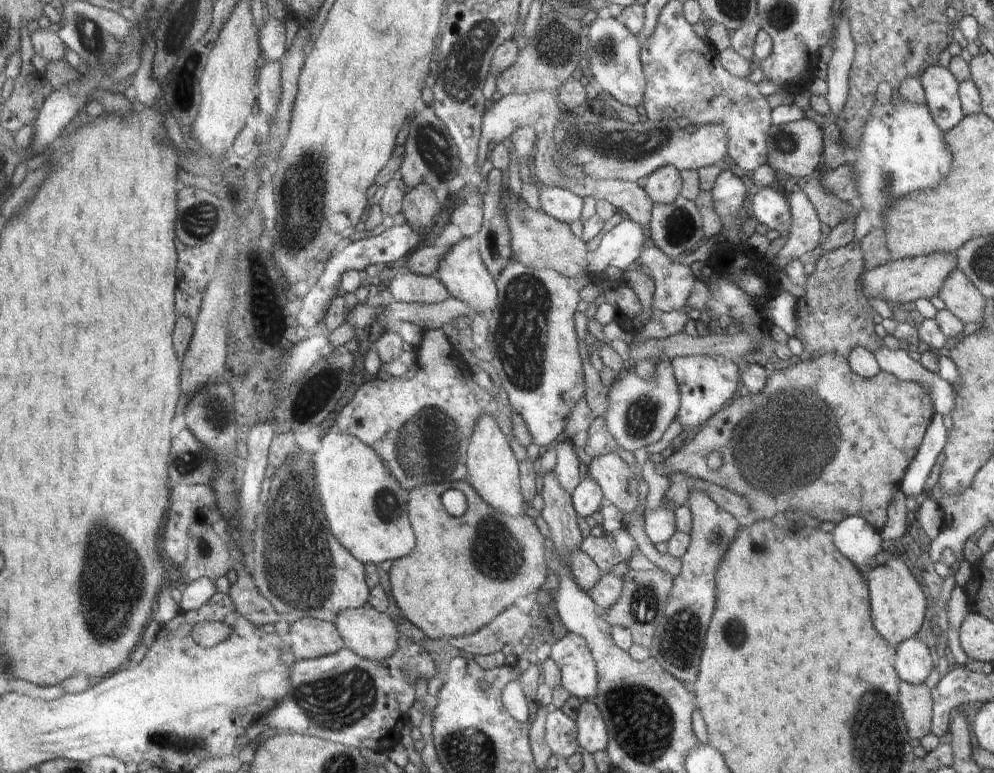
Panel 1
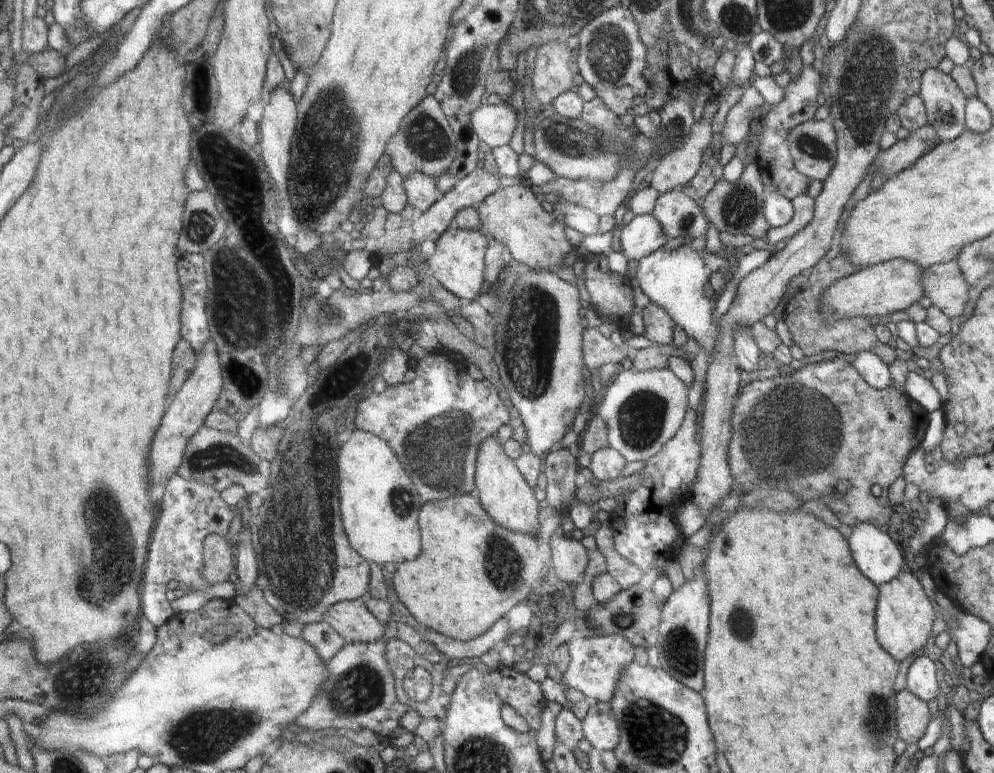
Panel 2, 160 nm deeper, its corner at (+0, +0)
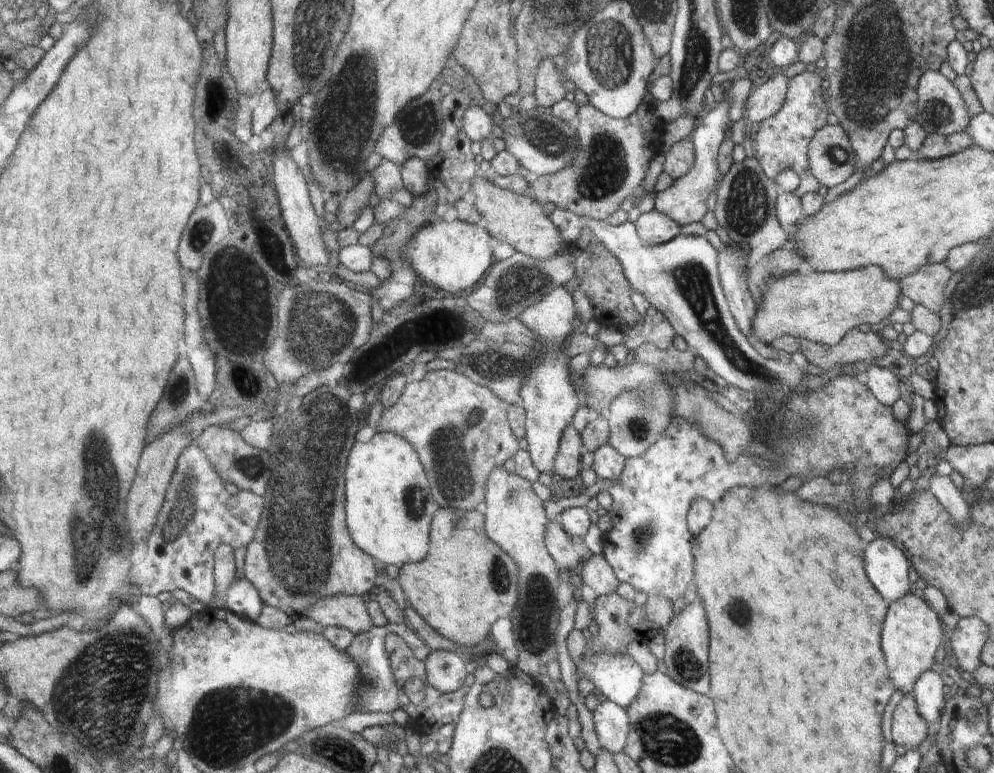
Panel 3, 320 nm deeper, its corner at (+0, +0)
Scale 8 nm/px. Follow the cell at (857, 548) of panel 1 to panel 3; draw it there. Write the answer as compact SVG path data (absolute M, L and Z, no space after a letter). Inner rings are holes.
M877 536L874 542L868 543L864 558L868 558L868 574L872 574L876 590L880 590L888 602L902 601L914 588L908 580L910 564L892 541Z

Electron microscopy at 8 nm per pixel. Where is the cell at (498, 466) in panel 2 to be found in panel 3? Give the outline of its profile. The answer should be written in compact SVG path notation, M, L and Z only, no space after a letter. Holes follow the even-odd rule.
M503 466L493 469L487 482L486 494L487 533L491 539L513 559L519 567L518 604L510 616L516 639L516 650L519 654L517 667L531 675L538 676L538 669L548 661L557 660L558 644L558 606L554 592L560 585L556 561L547 550L546 528L550 519L546 517L543 501L534 493L531 482L516 474L504 471Z

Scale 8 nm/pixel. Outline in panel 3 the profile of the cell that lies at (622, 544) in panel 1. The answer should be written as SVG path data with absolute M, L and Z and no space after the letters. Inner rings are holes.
M678 417L672 418L660 438L641 457L626 459L623 472L608 488L612 502L605 506L605 511L610 520L610 530L605 534L602 553L613 568L619 584L628 582L636 592L643 592L648 597L667 598L672 604L684 596L692 582L692 548L696 542L690 532L689 522L686 522L691 502L705 498L715 505L723 500L729 490L760 484L764 466L746 449L733 461L728 461L723 446L704 435L697 424Z

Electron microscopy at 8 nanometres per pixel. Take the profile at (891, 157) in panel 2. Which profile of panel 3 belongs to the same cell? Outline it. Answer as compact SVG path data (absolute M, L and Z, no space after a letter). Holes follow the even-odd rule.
M967 130L946 136L932 133L923 142L920 150L916 153L918 154L916 158L941 159L966 150L974 144L975 142Z

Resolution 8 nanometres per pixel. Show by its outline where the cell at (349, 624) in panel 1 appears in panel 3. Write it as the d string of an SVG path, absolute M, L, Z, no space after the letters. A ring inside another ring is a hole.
M344 593L326 596L306 614L324 627L344 627L355 635L374 628L366 598Z

